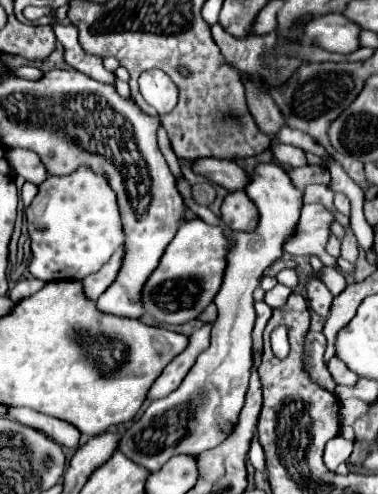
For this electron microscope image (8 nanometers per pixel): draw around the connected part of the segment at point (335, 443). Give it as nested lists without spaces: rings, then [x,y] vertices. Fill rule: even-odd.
[[[339,435],[333,437],[325,445],[325,457],[323,457],[323,461],[325,461],[327,469],[329,471],[335,471],[339,467],[339,463],[343,463],[343,461],[349,459],[351,451],[353,451],[353,441],[347,441],[347,439],[339,437]]]

